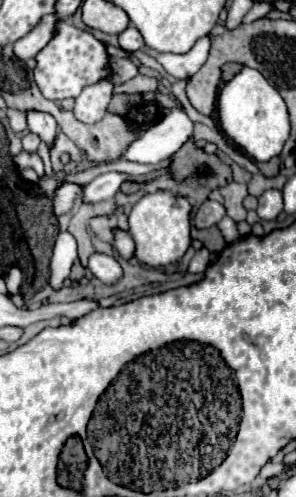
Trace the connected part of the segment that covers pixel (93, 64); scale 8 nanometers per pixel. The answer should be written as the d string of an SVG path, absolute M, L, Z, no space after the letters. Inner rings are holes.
M70 22L58 24L58 34L35 56L35 59L34 81L40 92L50 100L76 98L84 86L110 78L110 64L104 44L98 42L90 32L74 28Z

